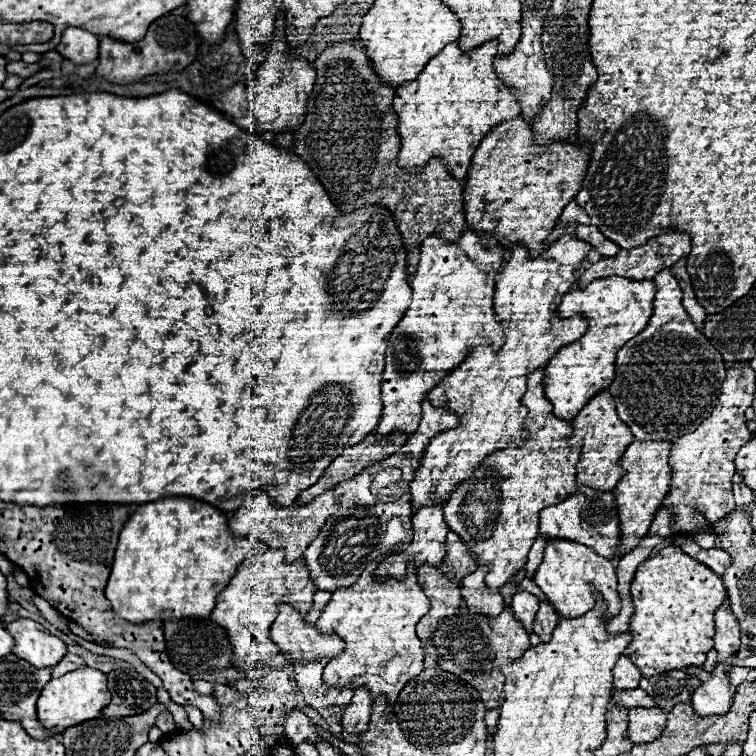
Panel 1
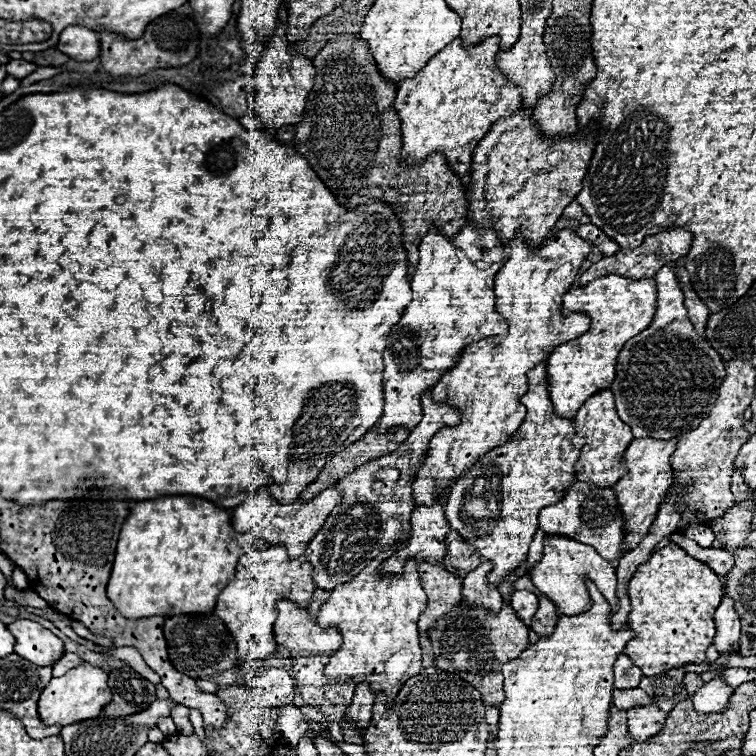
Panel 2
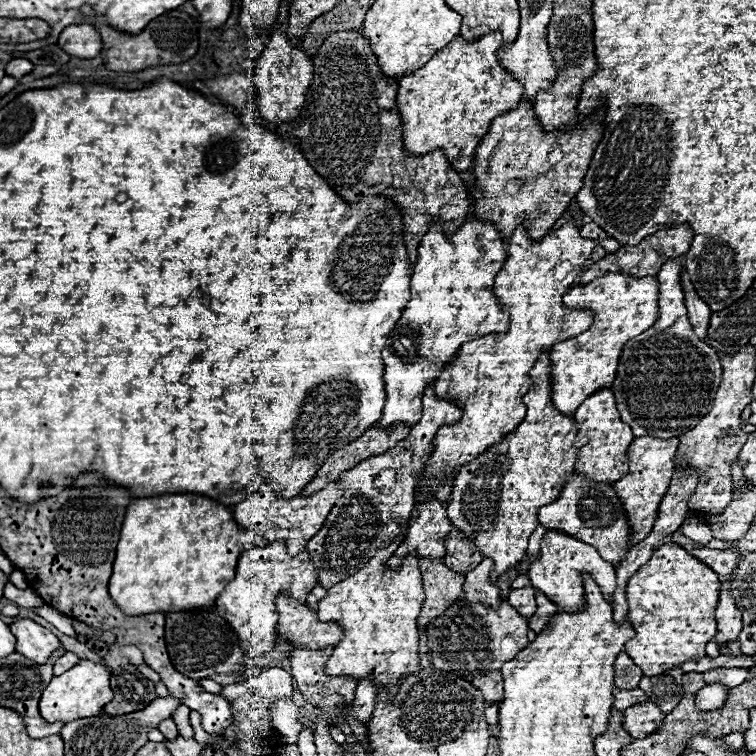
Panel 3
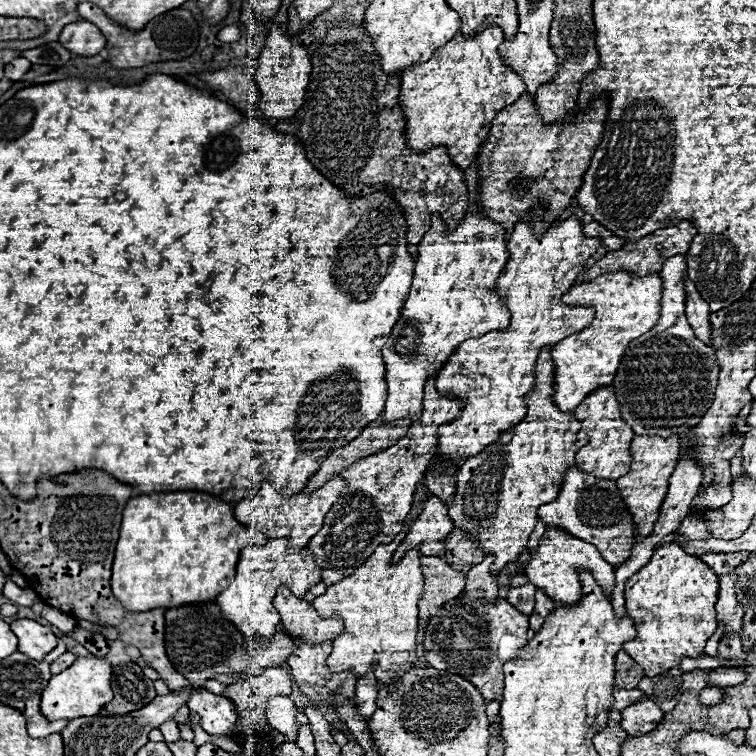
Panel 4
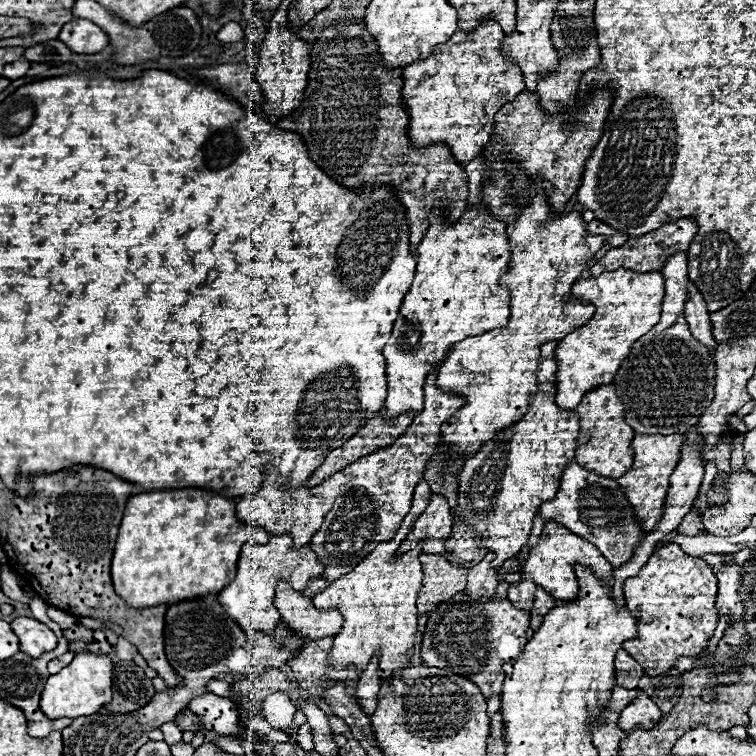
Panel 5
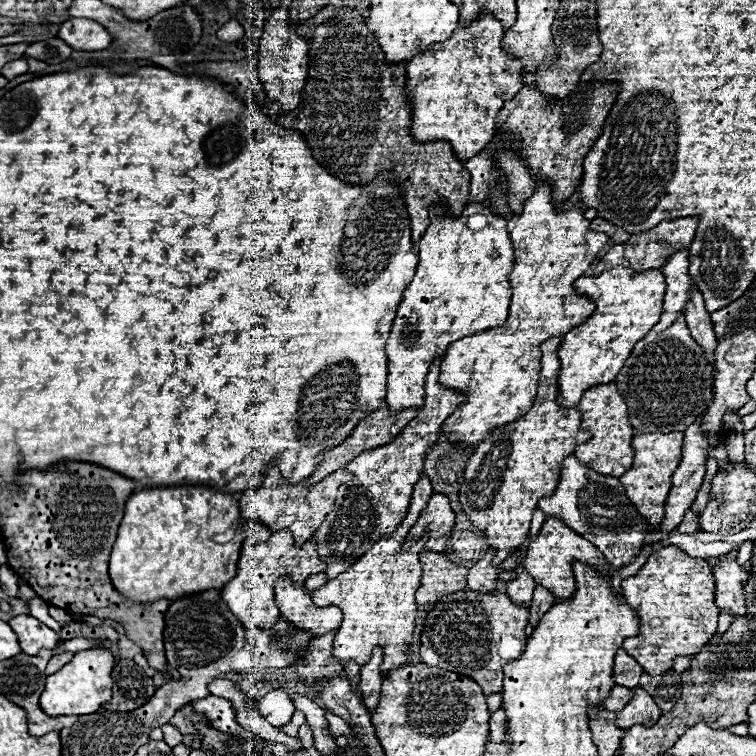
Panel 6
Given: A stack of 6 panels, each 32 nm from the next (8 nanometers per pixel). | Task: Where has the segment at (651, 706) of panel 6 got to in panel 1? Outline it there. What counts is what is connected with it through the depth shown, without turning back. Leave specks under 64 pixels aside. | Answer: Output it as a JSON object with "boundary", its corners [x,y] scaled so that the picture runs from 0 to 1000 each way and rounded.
{"boundary":[[[836,937],[831,950],[831,976],[839,984],[868,979],[881,958],[881,942],[873,942],[873,937]]]}

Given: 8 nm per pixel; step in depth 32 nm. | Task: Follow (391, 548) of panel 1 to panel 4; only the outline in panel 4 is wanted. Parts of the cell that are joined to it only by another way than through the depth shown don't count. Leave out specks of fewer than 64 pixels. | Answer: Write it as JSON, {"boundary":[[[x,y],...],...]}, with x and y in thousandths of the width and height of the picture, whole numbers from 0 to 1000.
{"boundary":[[[569,500],[561,513],[558,550],[542,563],[537,579],[526,582],[524,590],[503,601],[474,608],[452,624],[458,635],[452,656],[431,680],[426,701],[407,717],[407,728],[415,730],[415,741],[426,757],[423,767],[431,775],[439,775],[455,762],[463,762],[474,751],[474,746],[481,746],[481,741],[492,735],[495,725],[500,725],[503,720],[516,720],[524,706],[529,706],[534,688],[545,672],[550,643],[561,632],[561,622],[577,601],[579,566],[603,556],[611,537],[611,529],[582,524],[574,513],[574,500]]]}

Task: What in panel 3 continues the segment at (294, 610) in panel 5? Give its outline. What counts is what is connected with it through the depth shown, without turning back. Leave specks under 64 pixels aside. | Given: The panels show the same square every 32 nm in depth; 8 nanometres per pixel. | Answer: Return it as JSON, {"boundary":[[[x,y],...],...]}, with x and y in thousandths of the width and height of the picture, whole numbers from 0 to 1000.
{"boundary":[[[370,788],[365,791],[365,807],[370,812],[365,836],[370,847],[381,847],[389,860],[429,860],[434,854],[442,857],[450,849],[450,828],[442,823],[426,825],[418,812],[394,794],[386,794],[384,788]]]}

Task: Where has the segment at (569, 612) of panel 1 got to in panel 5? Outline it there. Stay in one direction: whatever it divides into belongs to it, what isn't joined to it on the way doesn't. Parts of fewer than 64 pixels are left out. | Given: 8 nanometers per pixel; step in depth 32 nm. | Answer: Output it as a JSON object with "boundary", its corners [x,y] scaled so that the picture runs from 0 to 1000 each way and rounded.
{"boundary":[[[722,690],[720,704],[717,704],[712,720],[701,728],[701,735],[698,735],[696,746],[693,746],[693,759],[709,775],[717,775],[722,783],[730,783],[730,791],[751,796],[751,794],[759,794],[765,788],[765,780],[767,780],[762,759],[759,759],[759,749],[762,746],[783,751],[786,762],[802,778],[810,778],[810,754],[812,751],[799,741],[799,735],[788,728],[788,722],[780,720],[780,717],[775,717],[775,714],[770,714],[767,709],[757,706],[754,701],[749,701],[746,696],[741,696],[735,690]]]}

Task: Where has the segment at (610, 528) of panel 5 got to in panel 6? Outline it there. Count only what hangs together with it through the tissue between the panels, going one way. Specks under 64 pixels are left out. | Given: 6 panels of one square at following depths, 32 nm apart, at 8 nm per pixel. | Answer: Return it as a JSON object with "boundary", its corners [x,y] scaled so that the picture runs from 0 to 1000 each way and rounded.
{"boundary":[[[759,603],[746,608],[733,656],[717,659],[712,664],[712,672],[720,677],[720,683],[741,683],[741,688],[746,688],[746,693],[754,693],[759,704],[767,704],[767,709],[788,720],[788,725],[812,751],[833,746],[841,738],[841,730],[849,725],[852,712],[868,701],[857,698],[852,685],[841,677],[836,664],[828,659],[828,651],[820,643],[817,632],[791,627],[788,622],[767,614]]]}

